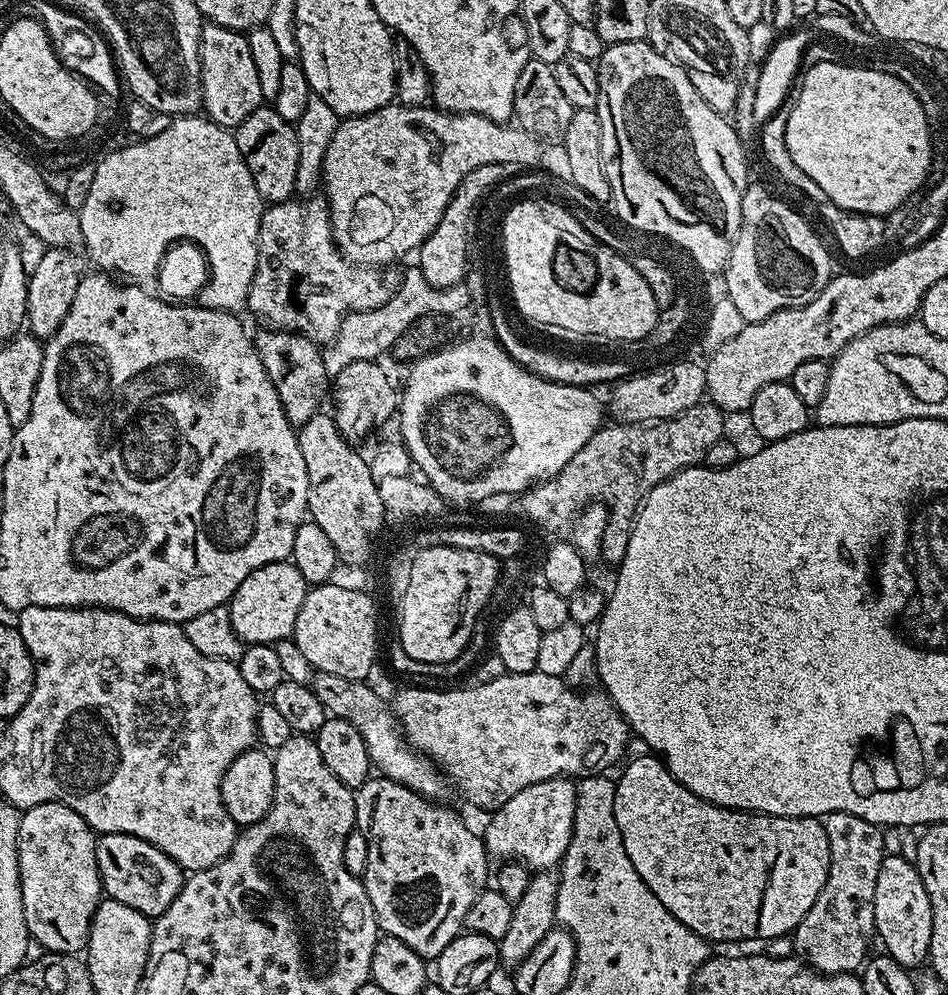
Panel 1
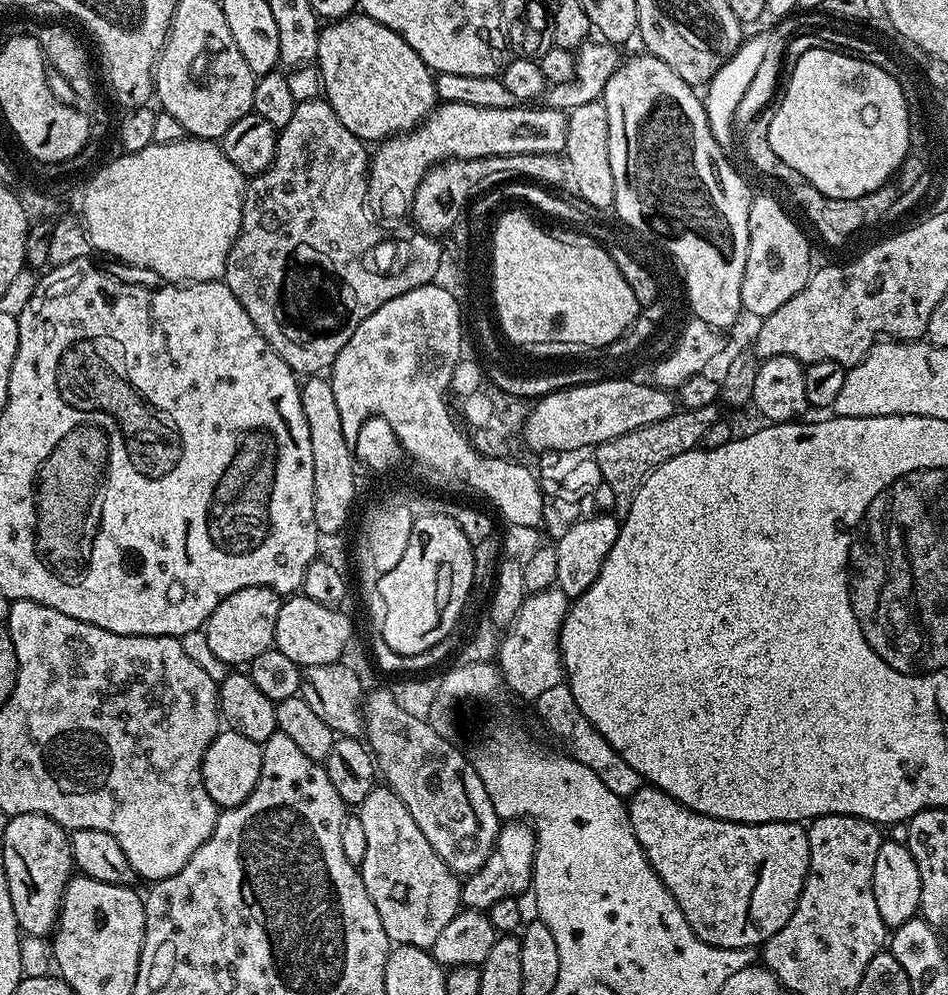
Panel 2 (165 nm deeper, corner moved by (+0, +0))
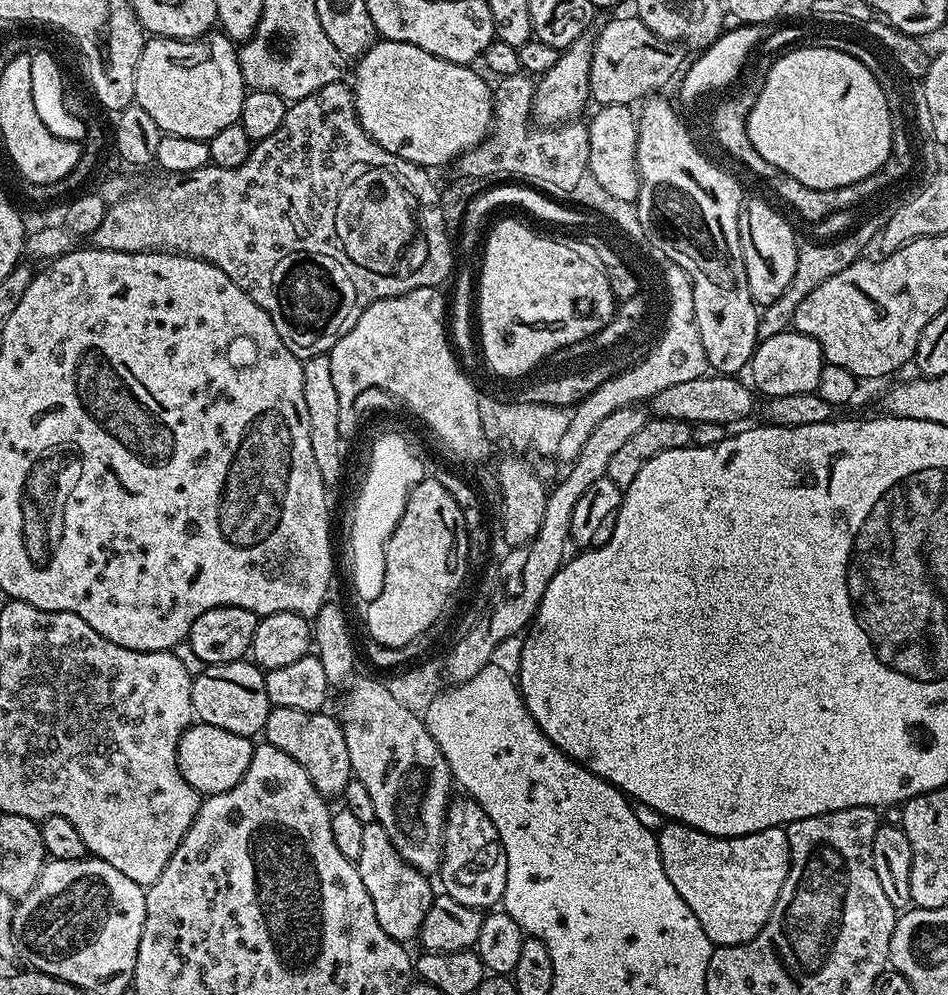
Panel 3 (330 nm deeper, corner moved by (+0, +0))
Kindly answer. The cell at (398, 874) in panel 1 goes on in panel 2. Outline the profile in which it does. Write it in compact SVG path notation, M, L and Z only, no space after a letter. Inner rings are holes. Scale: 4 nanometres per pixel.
M377 786L358 805L358 815L366 833L365 858L358 865L360 877L382 918L393 945L405 944L431 949L442 929L461 911L461 877L438 858L434 846L426 842L426 834L418 830L418 822L410 818L410 810L387 786Z

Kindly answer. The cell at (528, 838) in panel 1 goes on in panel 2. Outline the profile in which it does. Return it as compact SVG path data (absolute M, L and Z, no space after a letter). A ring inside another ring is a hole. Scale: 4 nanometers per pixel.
M508 822L496 835L496 847L484 865L463 881L460 889L461 901L469 908L487 910L494 902L507 896L519 897L532 886L532 863L536 857L536 834L527 823Z

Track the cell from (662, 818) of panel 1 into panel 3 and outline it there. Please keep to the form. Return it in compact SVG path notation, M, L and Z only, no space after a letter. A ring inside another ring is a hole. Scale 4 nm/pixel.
M665 823L658 832L666 878L694 910L713 945L744 944L766 926L790 870L790 842L783 827L745 836L711 836L689 824Z

